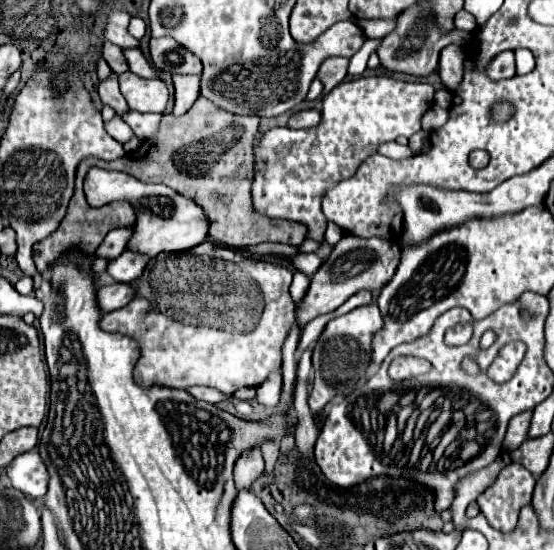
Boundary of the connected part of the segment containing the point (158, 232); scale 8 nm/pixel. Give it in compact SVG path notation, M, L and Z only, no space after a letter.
M91 167L85 177L85 197L87 197L87 203L93 207L101 207L103 203L111 203L117 199L127 199L135 207L135 215L137 215L135 233L127 249L145 253L149 257L157 257L159 253L189 251L195 245L207 241L209 237L209 217L205 215L205 211L201 211L197 203L193 203L191 199L185 199L183 195L179 195L167 185L141 183L127 173Z

